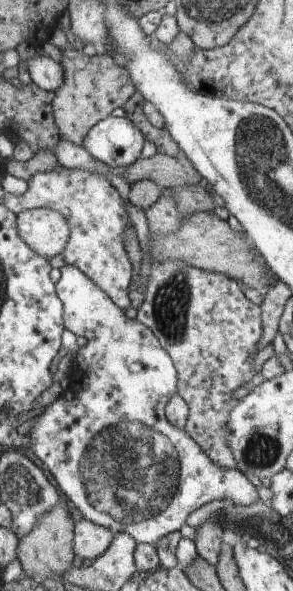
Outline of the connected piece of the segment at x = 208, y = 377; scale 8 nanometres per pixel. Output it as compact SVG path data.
M153 260L153 269L151 271L151 277L149 277L149 287L147 287L147 293L144 295L144 300L138 309L137 319L158 336L163 348L171 355L171 358L174 360L174 365L178 369L178 394L187 401L190 408L189 420L186 424L187 433L195 439L196 443L199 443L199 446L215 463L219 463L221 467L227 467L227 469L236 469L237 461L235 461L234 452L231 451L230 445L227 444L226 426L229 424L229 419L231 419L231 411L234 411L235 407L240 403L239 399L235 399L235 391L237 391L239 387L243 387L245 383L253 381L257 373L257 371L255 371L255 354L263 345L262 338L264 333L262 307L247 299L247 295L243 293L241 285L239 285L235 279L228 278L221 273L191 267L190 264L184 261L163 261L163 263L159 263L159 261Z

